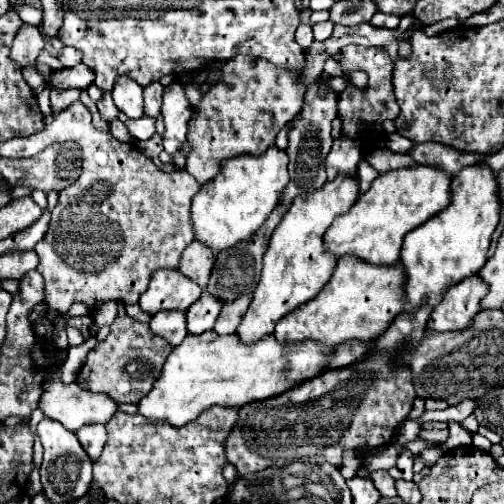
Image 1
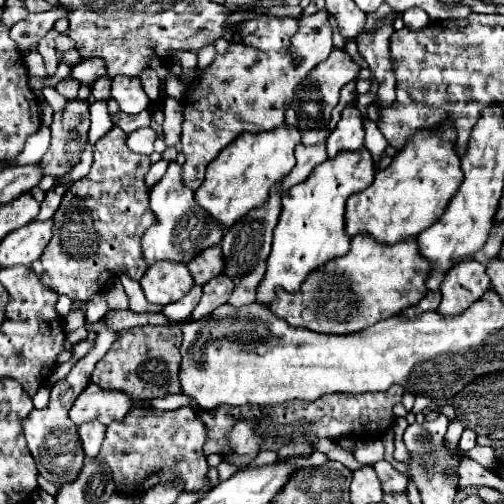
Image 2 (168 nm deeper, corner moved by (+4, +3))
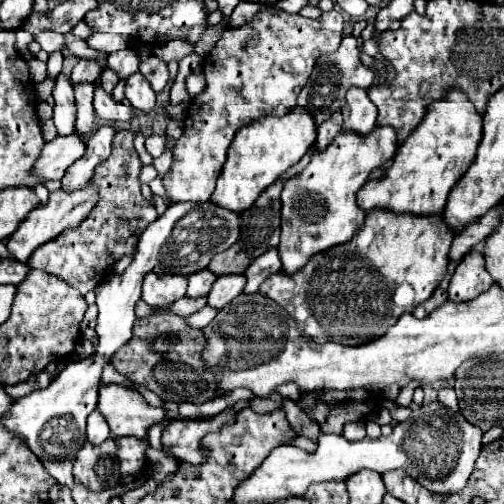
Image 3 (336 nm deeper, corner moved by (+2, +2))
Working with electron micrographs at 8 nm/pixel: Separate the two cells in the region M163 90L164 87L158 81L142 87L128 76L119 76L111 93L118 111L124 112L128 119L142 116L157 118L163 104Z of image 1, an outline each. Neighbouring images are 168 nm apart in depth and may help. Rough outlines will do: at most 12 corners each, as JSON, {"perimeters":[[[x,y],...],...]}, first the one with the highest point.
{"perimeters":[[[119,76],[111,91],[128,119],[145,116],[143,87]],[[162,84],[143,87],[145,116],[157,118],[163,104]]]}

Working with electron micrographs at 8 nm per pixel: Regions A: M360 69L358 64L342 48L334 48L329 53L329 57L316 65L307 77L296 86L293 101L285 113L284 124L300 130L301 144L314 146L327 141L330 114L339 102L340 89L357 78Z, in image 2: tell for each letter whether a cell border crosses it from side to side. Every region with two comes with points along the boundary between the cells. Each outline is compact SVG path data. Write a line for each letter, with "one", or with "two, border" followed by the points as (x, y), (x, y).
A: one

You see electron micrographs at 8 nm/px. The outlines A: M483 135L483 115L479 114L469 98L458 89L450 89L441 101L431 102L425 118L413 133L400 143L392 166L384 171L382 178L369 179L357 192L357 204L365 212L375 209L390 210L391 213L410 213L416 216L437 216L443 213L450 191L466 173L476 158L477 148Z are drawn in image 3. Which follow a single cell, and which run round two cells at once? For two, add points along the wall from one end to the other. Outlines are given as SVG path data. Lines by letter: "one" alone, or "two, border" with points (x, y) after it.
A: one

